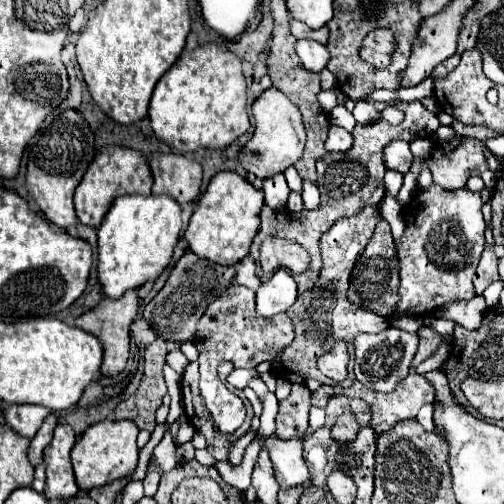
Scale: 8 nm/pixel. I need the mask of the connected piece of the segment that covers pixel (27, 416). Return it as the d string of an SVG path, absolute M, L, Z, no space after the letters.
M9 405L5 409L5 421L15 433L31 439L49 413L47 407L39 405Z

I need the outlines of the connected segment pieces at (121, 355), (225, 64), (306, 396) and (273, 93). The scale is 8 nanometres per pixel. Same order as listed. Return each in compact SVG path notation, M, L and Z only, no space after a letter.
M127 291L121 299L103 297L101 303L93 311L87 311L75 319L75 327L83 329L91 335L99 335L99 343L103 345L101 375L105 375L105 377L113 377L125 369L125 363L129 359L129 325L137 317L137 307L139 307L137 291Z
M205 43L205 45L199 45L195 47L193 51L183 51L181 57L177 59L177 63L159 79L159 83L155 85L155 91L153 91L153 97L151 97L151 103L149 103L149 121L151 121L151 129L155 131L155 137L171 147L177 149L177 153L185 155L185 153L195 153L199 147L203 149L225 149L227 145L231 145L237 137L241 137L243 133L247 133L249 129L249 115L247 115L247 85L245 85L245 77L243 77L243 71L241 71L241 59L231 53L231 51L221 51L215 43Z
M293 383L291 395L279 401L279 413L275 417L277 435L281 439L303 435L305 429L309 427L309 409L311 409L311 391L301 383Z
M275 87L263 91L251 105L251 113L255 119L255 133L247 141L247 145L239 151L239 161L259 179L269 179L271 175L283 173L289 165L293 165L305 147L305 127L299 115L299 109Z

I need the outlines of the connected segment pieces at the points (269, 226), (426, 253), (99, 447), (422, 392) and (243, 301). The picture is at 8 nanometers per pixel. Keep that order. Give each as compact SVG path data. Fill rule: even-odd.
M399 101L397 107L405 113L405 119L399 125L389 125L387 121L375 121L375 123L367 123L361 125L357 123L353 129L353 147L345 153L325 153L319 161L317 161L317 187L321 191L321 205L317 211L301 211L299 215L287 215L287 213L277 213L271 211L267 205L261 211L261 229L253 239L251 245L251 257L255 261L259 261L259 247L267 237L281 237L281 239L289 239L299 243L301 247L305 247L311 255L311 263L309 269L301 275L293 275L299 293L305 293L309 289L315 287L315 281L319 277L319 267L321 263L321 255L319 255L319 239L321 235L339 219L339 217L351 217L359 211L363 211L367 205L379 205L385 197L385 185L383 185L383 175L385 175L385 167L383 167L383 149L385 145L389 145L395 139L401 141L413 141L417 137L431 137L437 127L441 125L439 119L429 113L419 101L411 101L411 103L403 103Z
M431 183L429 189L417 189L413 201L405 207L405 231L397 245L399 259L399 301L391 319L425 317L445 303L471 299L475 291L471 279L485 245L485 221L479 193L461 187L457 191L441 189Z
M109 419L99 421L91 425L89 429L85 429L81 439L71 449L71 461L73 461L75 481L79 489L91 491L93 487L103 487L111 481L129 477L135 471L137 457L139 457L139 449L135 443L137 433L139 429L135 427L135 423L127 423L127 421L119 423L119 421L109 421Z
M409 373L391 393L385 393L385 417L371 417L371 427L375 433L385 433L395 423L413 419L425 403L433 403L431 385L425 381L425 377Z
M233 283L227 287L223 295L219 295L209 307L205 309L203 317L199 319L197 333L195 333L195 347L199 349L199 373L201 373L201 397L205 403L215 403L221 397L221 381L217 377L217 365L221 361L231 361L235 369L253 369L261 361L271 361L275 355L291 343L295 337L291 319L281 313L271 319L259 317L255 313L255 291Z

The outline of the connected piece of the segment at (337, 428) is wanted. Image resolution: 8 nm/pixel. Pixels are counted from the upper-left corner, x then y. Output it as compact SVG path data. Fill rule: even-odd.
M343 413L339 416L335 425L332 427L332 437L341 443L341 441L351 441L357 435L360 425L358 424L355 416L351 413Z

